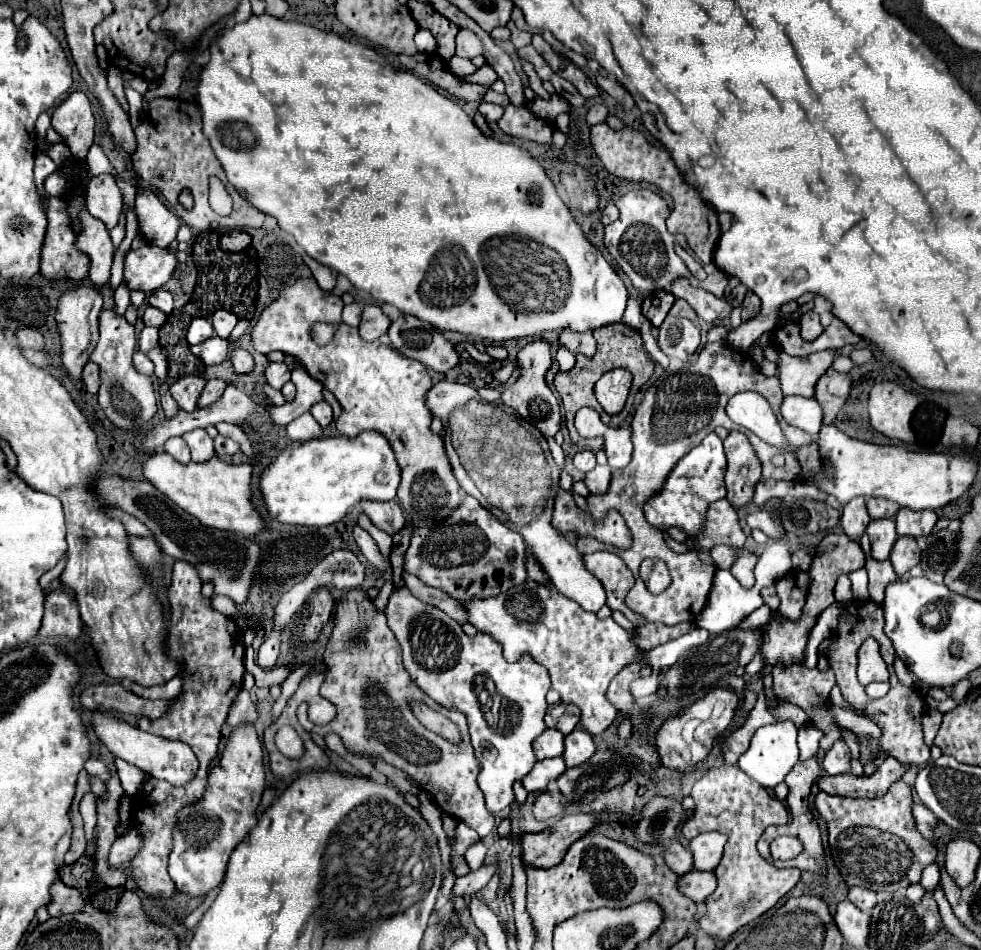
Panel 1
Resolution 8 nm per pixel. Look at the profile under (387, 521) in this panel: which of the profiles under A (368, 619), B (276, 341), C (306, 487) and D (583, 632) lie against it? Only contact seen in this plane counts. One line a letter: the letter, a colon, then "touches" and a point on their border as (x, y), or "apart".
A: apart
B: touches (401, 509)
C: touches (375, 500)
D: apart

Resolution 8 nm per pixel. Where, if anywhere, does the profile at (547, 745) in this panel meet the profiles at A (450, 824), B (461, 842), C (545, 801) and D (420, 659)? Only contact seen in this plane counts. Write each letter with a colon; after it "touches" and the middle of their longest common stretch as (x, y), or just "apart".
A: apart
B: apart
C: apart
D: touches (532, 744)

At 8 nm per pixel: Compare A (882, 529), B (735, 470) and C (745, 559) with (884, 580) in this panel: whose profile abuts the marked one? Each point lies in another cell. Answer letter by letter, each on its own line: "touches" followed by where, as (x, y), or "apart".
A: touches (877, 560)
B: apart
C: apart

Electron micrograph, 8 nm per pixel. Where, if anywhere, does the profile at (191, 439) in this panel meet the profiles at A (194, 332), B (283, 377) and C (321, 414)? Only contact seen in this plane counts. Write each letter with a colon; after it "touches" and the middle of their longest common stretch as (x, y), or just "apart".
A: apart
B: apart
C: apart

